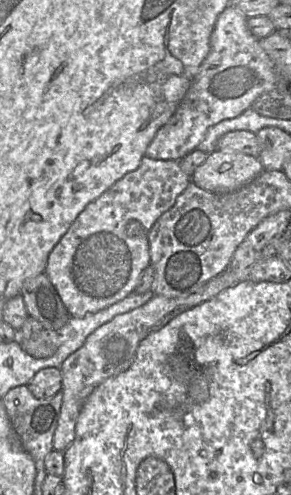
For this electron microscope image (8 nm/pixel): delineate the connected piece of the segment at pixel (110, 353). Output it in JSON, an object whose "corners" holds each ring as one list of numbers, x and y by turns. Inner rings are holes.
{"corners":[[230,269,210,279,194,293,185,297,168,298,155,294,147,303,127,313,115,316,92,332,84,344,62,363,63,399,58,424,53,438,53,449,64,452,75,439,75,428,80,411,93,390,106,379,126,371,133,363,140,342,161,329,184,311,218,295,238,282,249,279,247,269]]}

